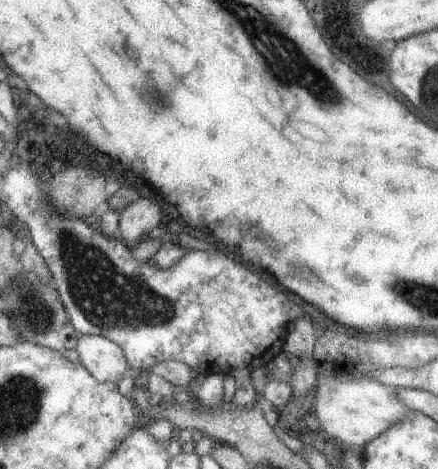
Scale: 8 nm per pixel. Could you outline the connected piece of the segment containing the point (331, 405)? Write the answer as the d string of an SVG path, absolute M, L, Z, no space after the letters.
M324 371L315 378L310 410L318 422L316 431L325 437L323 440L333 449L337 446L362 448L369 440L412 412L408 406L404 406L404 402L398 400L390 385L366 378L340 382L330 378Z

